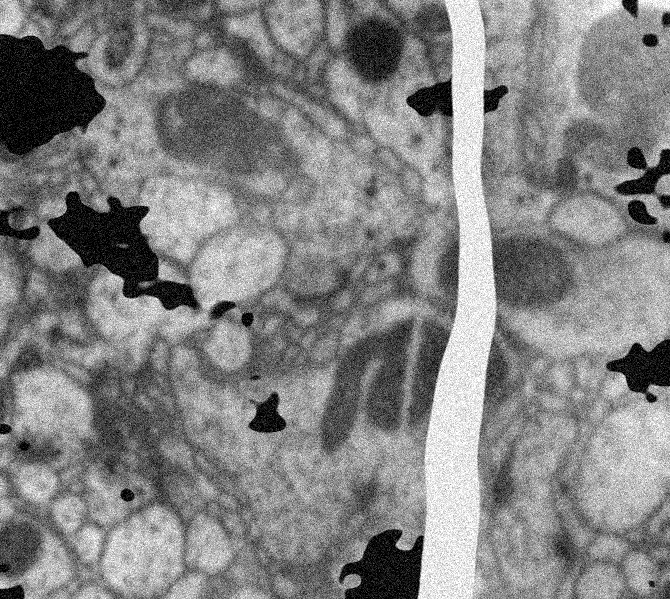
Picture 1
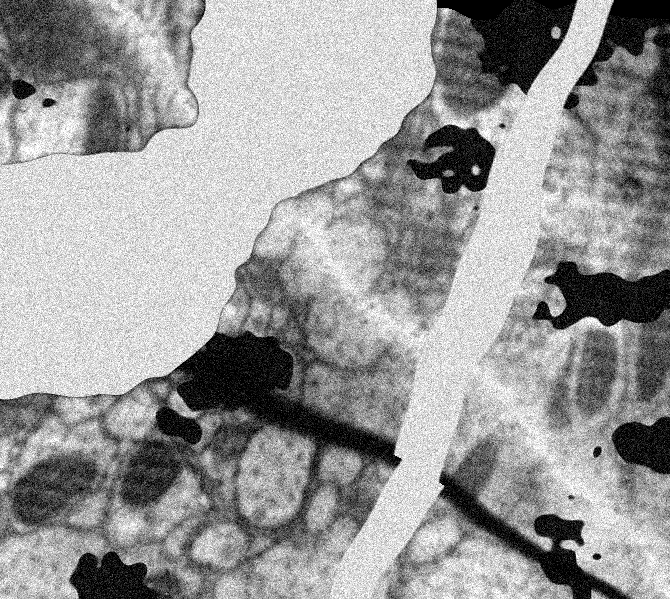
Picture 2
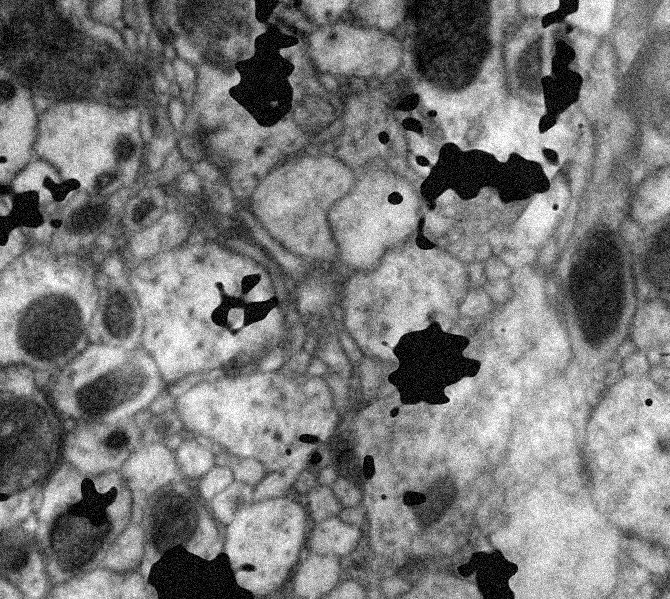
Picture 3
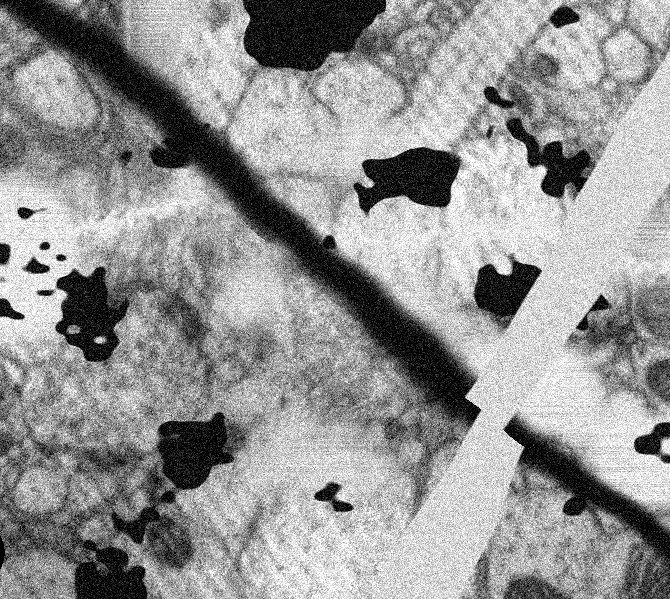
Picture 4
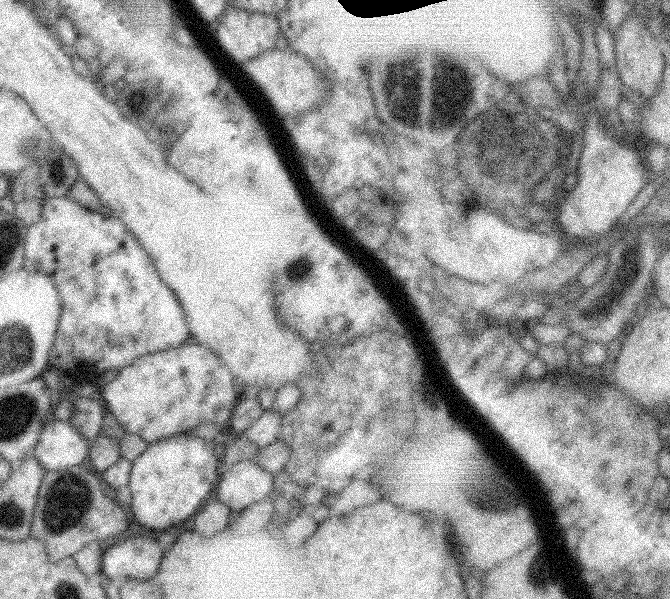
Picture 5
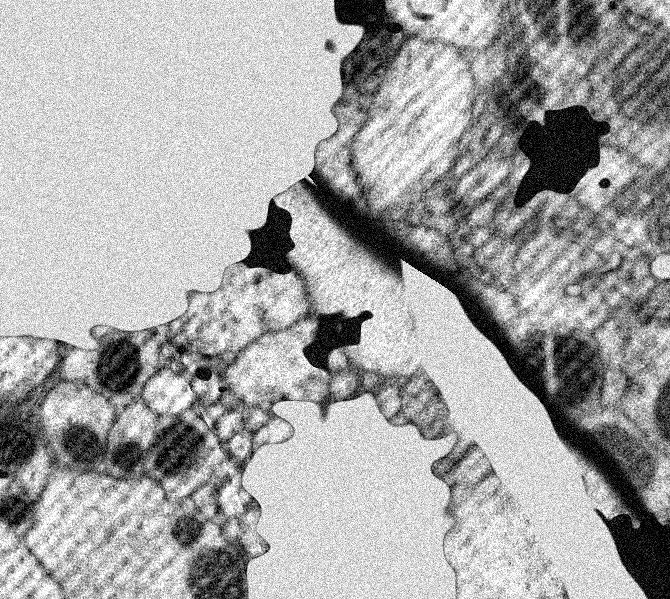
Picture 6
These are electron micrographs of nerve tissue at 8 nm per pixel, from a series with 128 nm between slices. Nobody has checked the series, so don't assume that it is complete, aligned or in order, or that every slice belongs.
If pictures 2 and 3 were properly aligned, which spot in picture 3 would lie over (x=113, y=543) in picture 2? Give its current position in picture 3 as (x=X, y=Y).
(x=147, y=591)

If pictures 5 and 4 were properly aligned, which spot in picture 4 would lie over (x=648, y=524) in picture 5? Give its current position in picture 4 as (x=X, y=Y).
(x=19, y=452)

